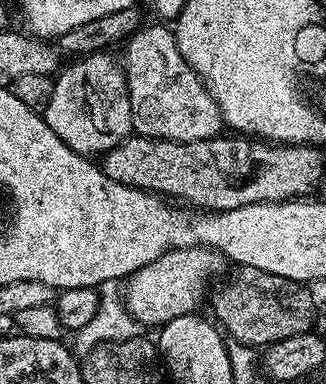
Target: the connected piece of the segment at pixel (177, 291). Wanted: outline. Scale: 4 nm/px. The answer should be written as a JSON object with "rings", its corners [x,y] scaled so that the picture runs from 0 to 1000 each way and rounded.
{"rings":[[[586,641],[567,651],[525,651],[485,677],[448,688],[393,716],[374,745],[380,799],[420,841],[488,854],[546,823],[598,818],[641,773],[638,742],[687,703],[684,661],[632,641]]]}

